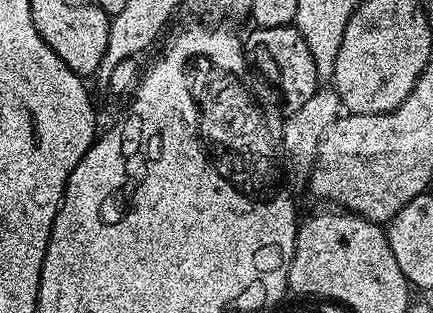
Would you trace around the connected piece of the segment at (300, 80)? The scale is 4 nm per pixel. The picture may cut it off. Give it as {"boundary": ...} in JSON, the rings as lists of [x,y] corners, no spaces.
{"boundary":[[[294,24],[282,28],[256,26],[249,32],[248,38],[246,34],[243,43],[247,65],[251,69],[253,66],[270,85],[276,86],[288,114],[298,112],[298,108],[314,96],[318,88],[314,60],[310,57],[310,48],[306,48],[306,40],[302,40],[302,32],[298,32]]]}

